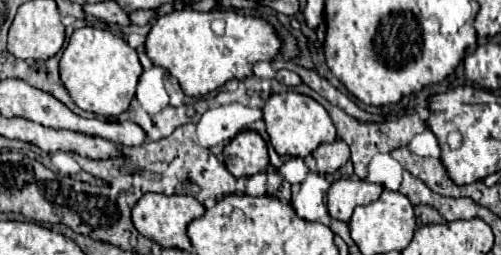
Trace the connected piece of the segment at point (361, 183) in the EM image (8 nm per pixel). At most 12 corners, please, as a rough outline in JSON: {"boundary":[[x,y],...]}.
{"boundary":[[341,178],[327,190],[327,210],[349,222],[353,208],[371,204],[381,186]]}

